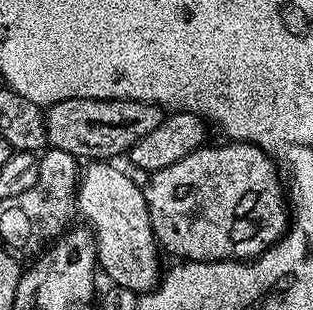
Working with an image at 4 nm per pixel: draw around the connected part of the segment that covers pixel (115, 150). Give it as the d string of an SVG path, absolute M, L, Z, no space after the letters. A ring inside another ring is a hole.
M68 98L49 105L44 112L46 139L50 148L59 148L68 154L97 158L106 162L129 153L136 141L160 126L164 109L161 104L140 100L101 100L100 98Z

